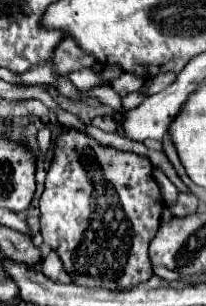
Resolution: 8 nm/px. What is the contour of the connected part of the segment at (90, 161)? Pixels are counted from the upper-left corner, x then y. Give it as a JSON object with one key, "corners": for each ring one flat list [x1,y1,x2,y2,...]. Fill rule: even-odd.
{"corners":[[63,127,59,129,59,135,55,137,53,141,53,161,51,161,51,167,47,171,47,177,45,177,45,191,39,199,39,209,41,209,41,235,45,239,45,243,57,251,65,271,69,273,71,281,81,285,81,287,105,287,105,289,129,289,129,285,139,285,143,281,147,281,151,275,153,275,153,269,151,269,151,261,147,257,147,247,151,243,151,239,155,237,157,229,159,229,159,223,161,223,161,211,163,211,163,197,161,197,161,191,159,191,159,185,155,183,153,175,151,175,151,161,147,157,141,157,141,155,135,155,135,153,125,153,125,151,119,151,111,145,101,145,99,141,95,141,91,135,87,135,85,131,79,131,79,129,73,129,73,127]]}

